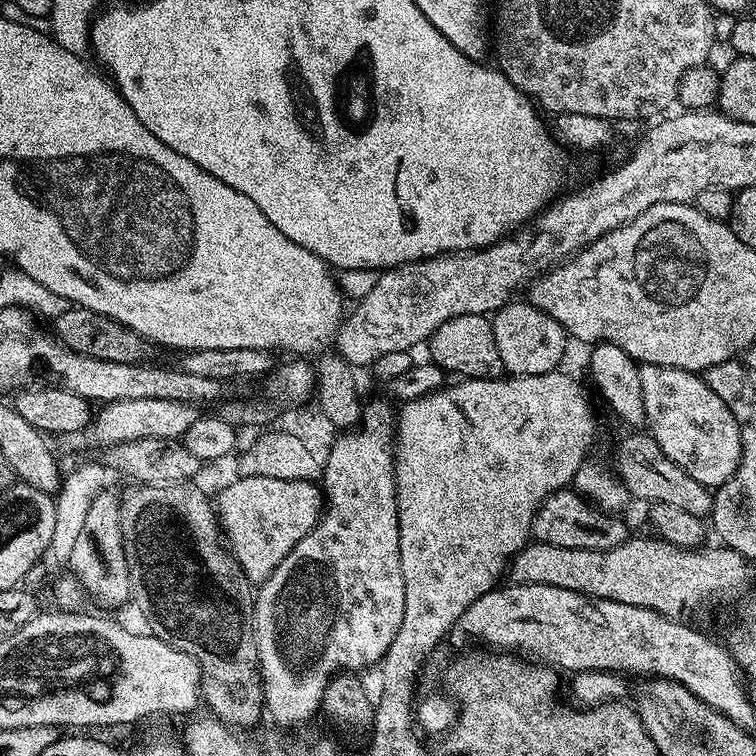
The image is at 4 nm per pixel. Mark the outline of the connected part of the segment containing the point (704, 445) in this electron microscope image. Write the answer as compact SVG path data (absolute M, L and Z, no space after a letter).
M653 364L640 365L642 378L642 406L644 407L644 424L646 432L652 436L654 442L661 447L662 454L670 458L671 462L686 470L696 482L705 485L709 490L715 490L726 483L738 470L745 455L740 437L740 427L730 414L730 406L706 386L703 375L678 370L670 366L654 366Z

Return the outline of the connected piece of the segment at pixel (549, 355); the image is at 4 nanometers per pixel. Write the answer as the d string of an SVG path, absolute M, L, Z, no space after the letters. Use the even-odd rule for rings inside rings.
M530 302L504 304L490 320L494 342L498 342L498 354L502 357L505 373L514 376L533 376L555 372L564 360L564 351L570 345L570 337L550 314L538 310Z

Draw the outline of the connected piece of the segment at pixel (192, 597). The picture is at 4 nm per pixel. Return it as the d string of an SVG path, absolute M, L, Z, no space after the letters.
M195 483L175 484L174 486L162 486L161 488L145 488L143 486L133 487L133 492L123 493L120 496L120 529L122 530L122 546L126 554L126 566L130 570L130 586L132 587L131 599L136 600L142 615L148 619L151 635L158 637L162 642L166 642L174 650L182 650L182 654L190 654L194 662L200 667L200 691L203 703L208 704L208 708L215 719L228 724L237 730L252 730L261 723L260 715L265 715L264 690L262 687L262 677L260 674L260 655L256 649L256 634L254 631L254 596L248 587L250 581L240 569L240 564L232 557L231 551L220 552L220 540L222 544L222 529L218 519L218 513L213 501L208 500L208 496L200 488L195 488Z

